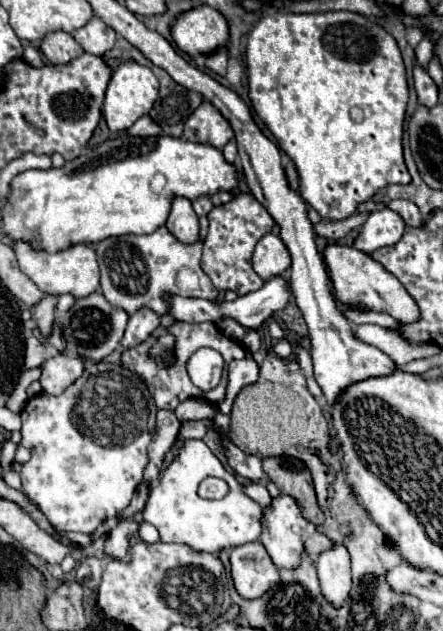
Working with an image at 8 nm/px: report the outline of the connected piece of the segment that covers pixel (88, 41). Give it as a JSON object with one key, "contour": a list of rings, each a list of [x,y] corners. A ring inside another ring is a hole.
{"contour":[[[93,16],[83,28],[75,30],[73,38],[81,44],[81,48],[85,52],[95,54],[95,56],[101,56],[101,54],[105,54],[107,50],[111,50],[115,46],[117,34],[101,18]]]}

